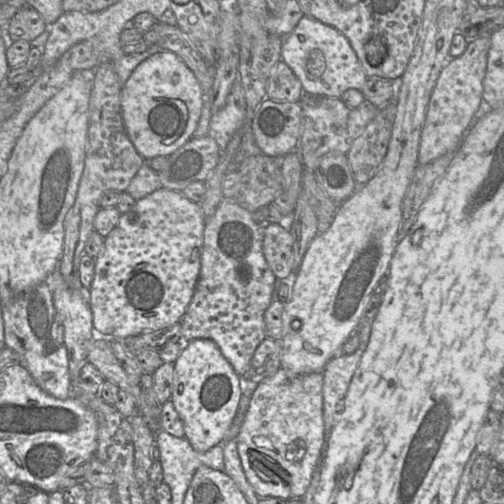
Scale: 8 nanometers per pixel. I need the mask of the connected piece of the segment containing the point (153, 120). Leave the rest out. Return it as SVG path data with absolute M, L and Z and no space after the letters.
M171 51L152 54L142 61L121 91L121 115L126 133L144 159L169 156L188 142L198 126L202 106L199 81Z

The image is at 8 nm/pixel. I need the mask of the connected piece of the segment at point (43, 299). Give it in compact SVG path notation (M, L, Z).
M44 281L14 297L1 306L4 323L5 346L19 354L20 363L31 374L38 386L58 399L72 396L68 352L65 344L57 346L51 339L51 327L56 311L52 293Z

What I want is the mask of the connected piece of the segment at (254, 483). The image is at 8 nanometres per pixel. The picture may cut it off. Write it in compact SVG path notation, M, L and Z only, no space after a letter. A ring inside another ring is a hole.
M281 367L258 384L235 439L247 480L259 498L304 497L322 454L323 375L297 374Z

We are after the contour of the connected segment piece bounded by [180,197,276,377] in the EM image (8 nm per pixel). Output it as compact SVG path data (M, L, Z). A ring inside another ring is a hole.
M234 198L222 199L215 214L206 220L199 278L192 300L180 321L184 343L195 339L214 341L240 377L247 373L257 347L268 337L265 312L272 303L276 276L263 253L264 227L265 225L257 224L252 213Z

